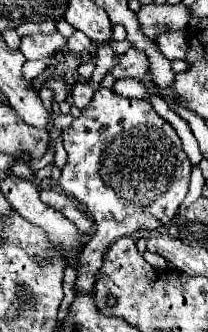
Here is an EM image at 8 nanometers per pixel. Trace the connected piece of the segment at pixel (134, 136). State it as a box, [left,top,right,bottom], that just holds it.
[59,87,191,291]

